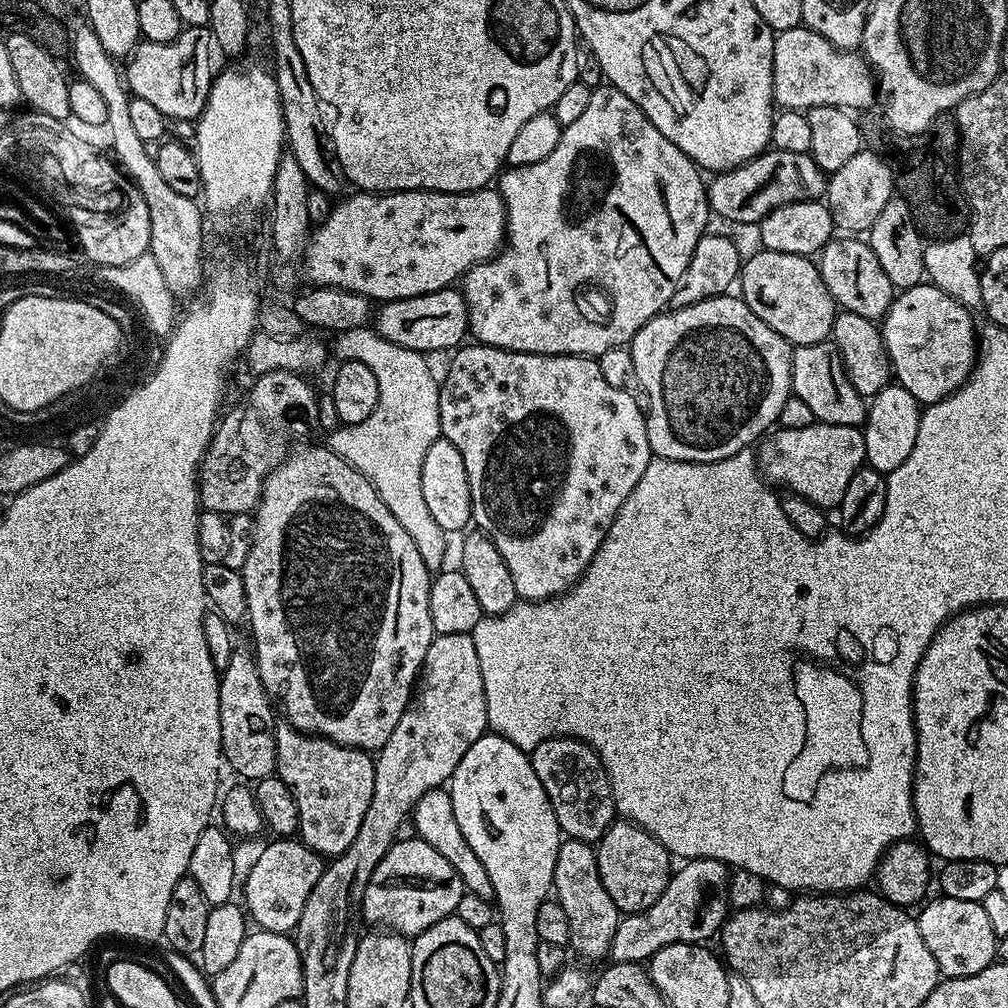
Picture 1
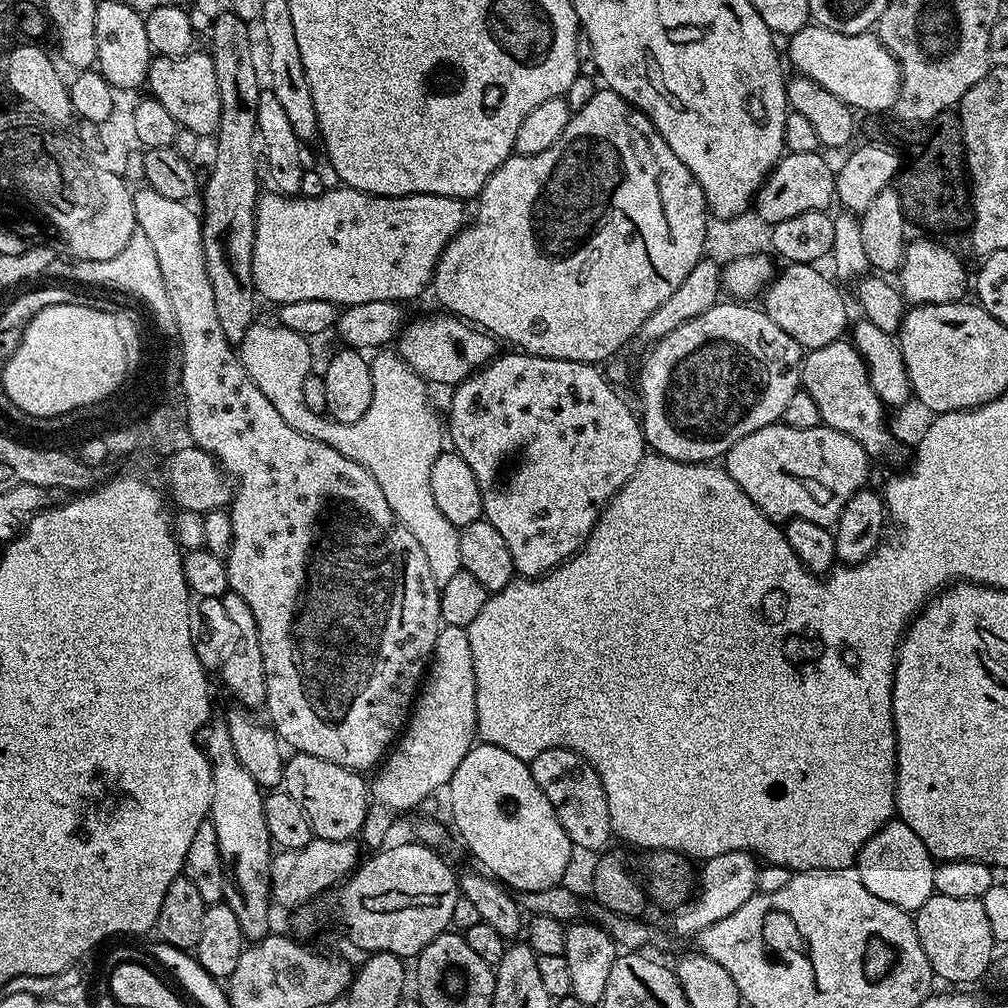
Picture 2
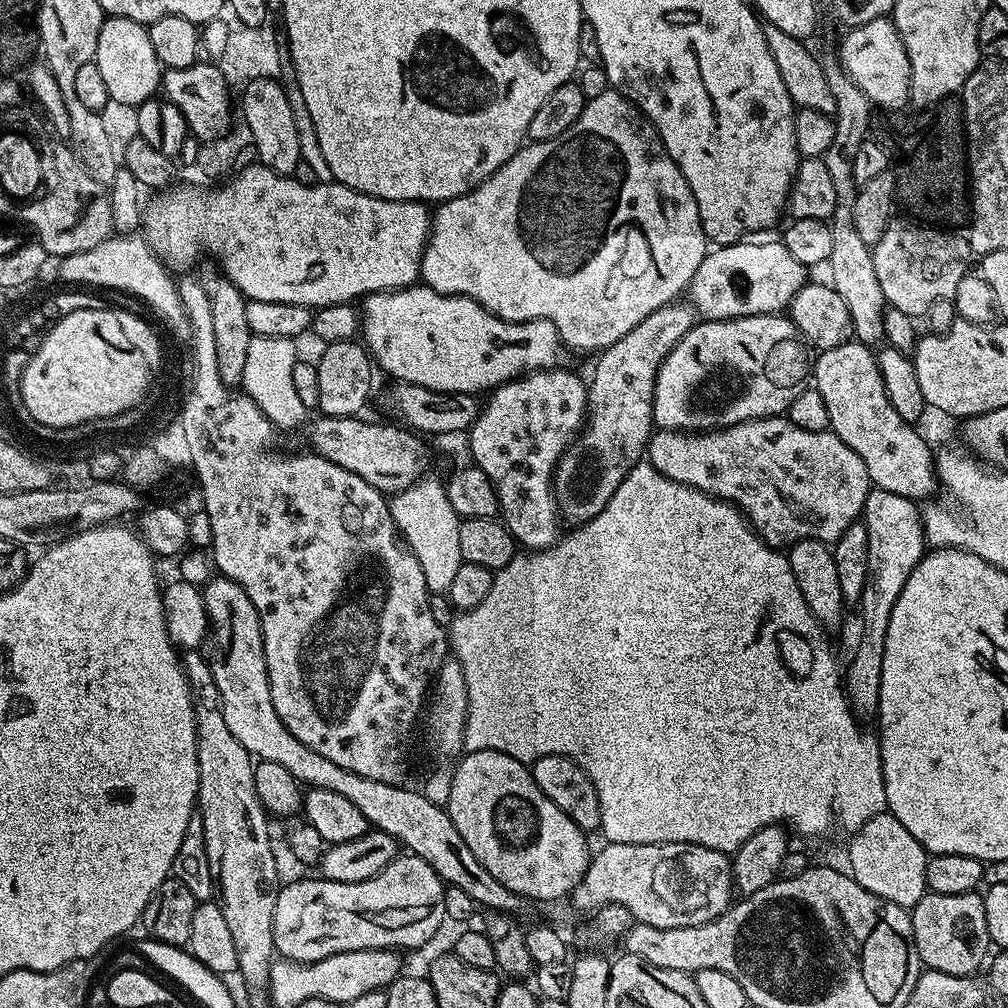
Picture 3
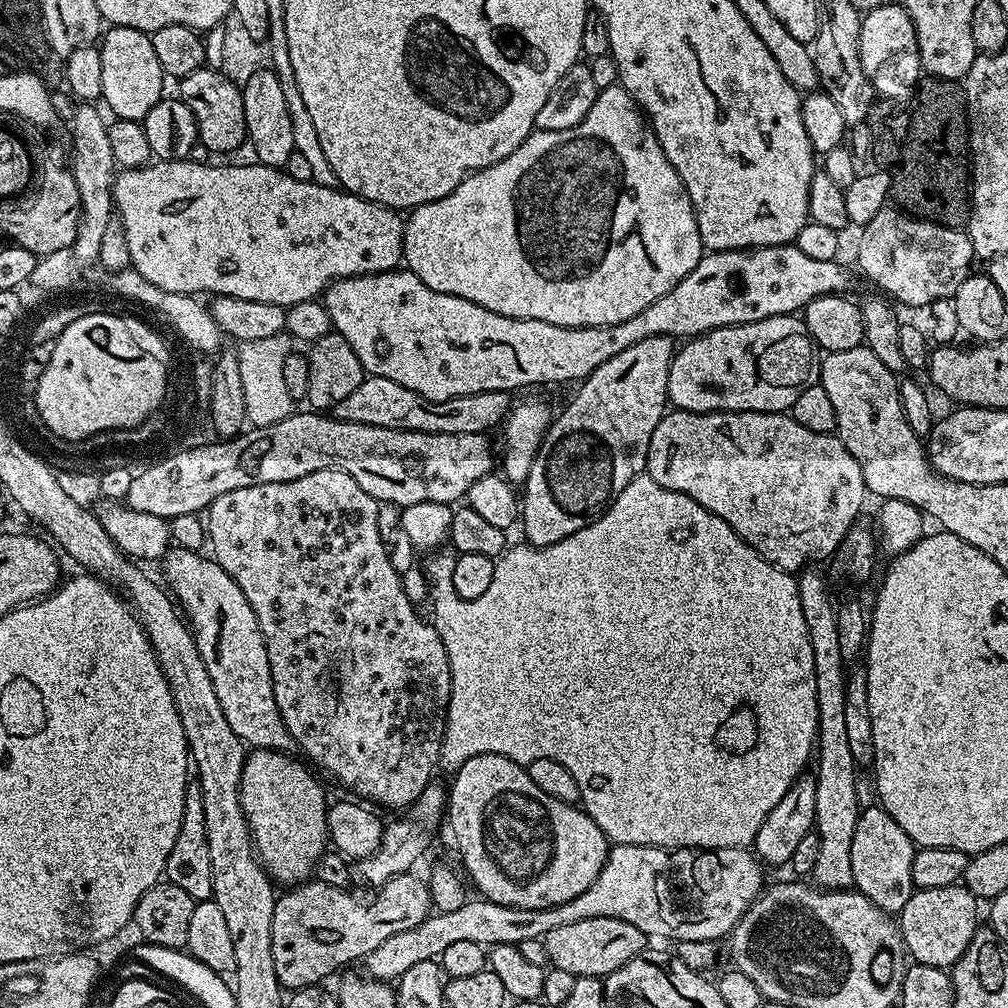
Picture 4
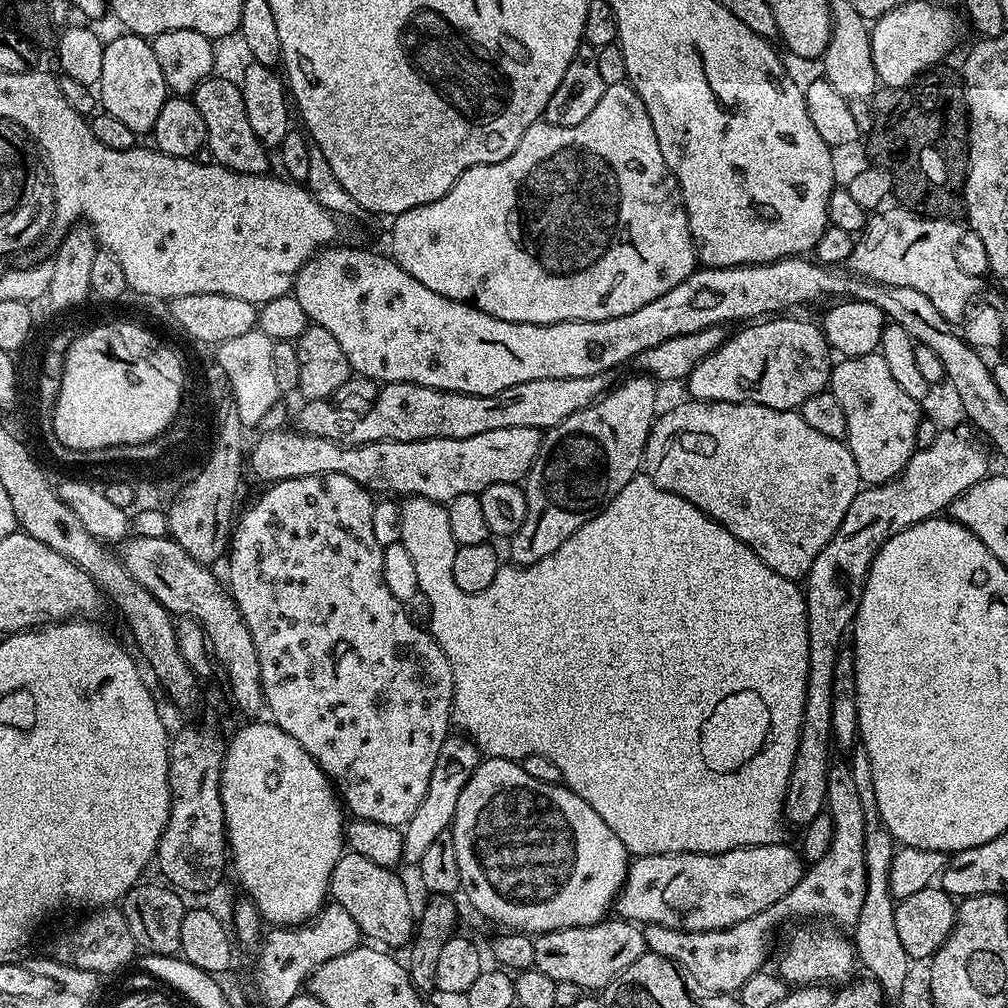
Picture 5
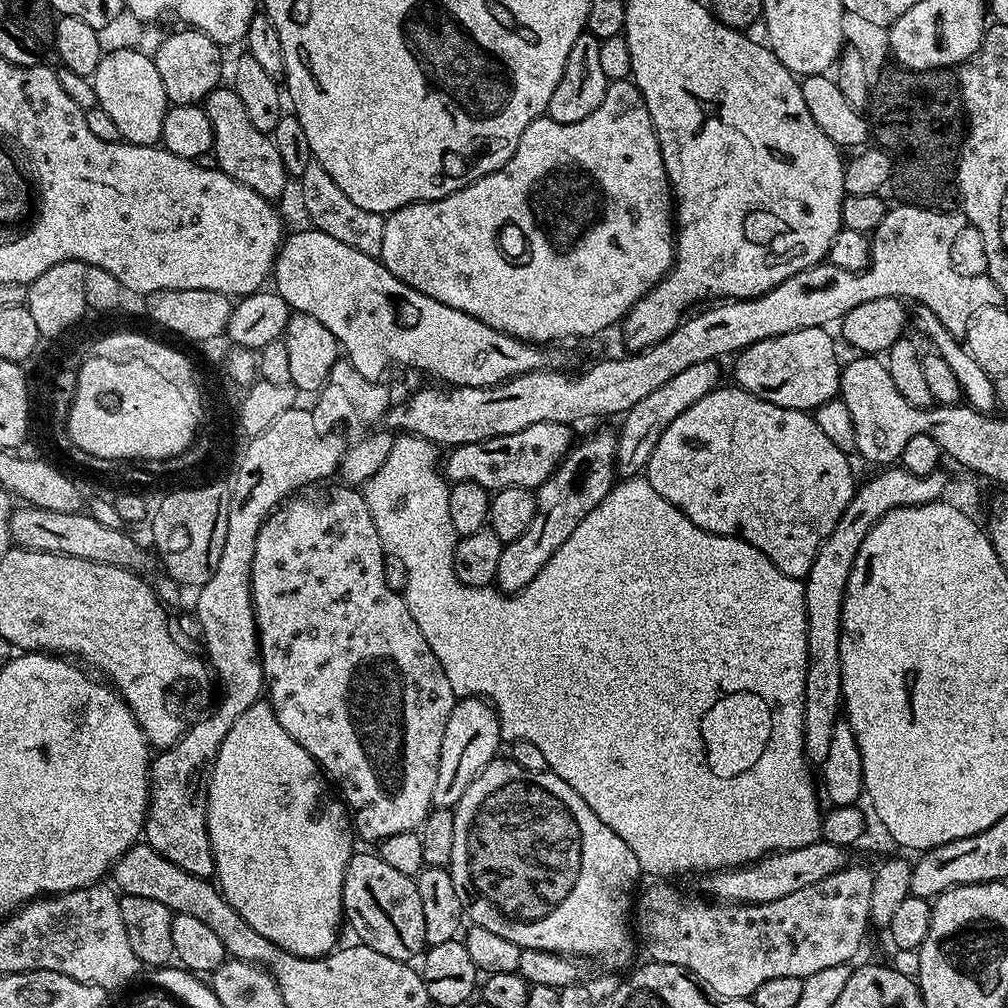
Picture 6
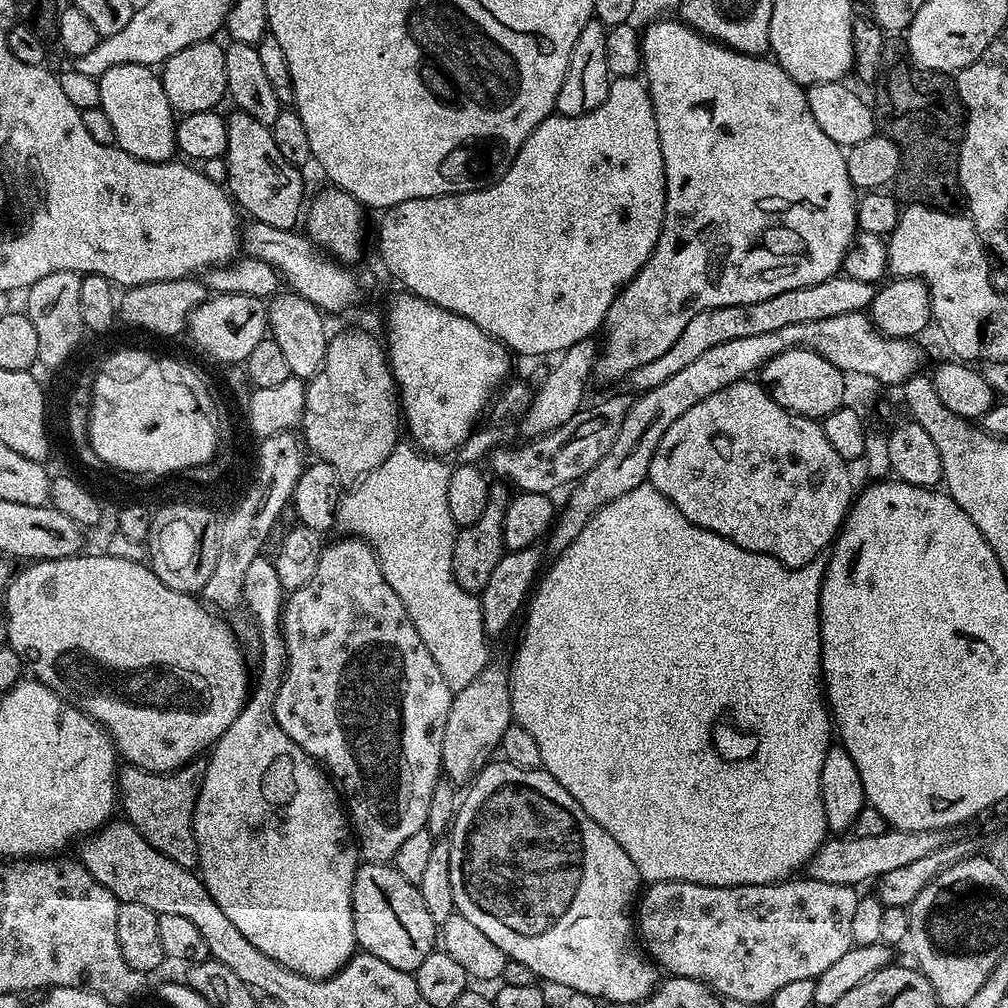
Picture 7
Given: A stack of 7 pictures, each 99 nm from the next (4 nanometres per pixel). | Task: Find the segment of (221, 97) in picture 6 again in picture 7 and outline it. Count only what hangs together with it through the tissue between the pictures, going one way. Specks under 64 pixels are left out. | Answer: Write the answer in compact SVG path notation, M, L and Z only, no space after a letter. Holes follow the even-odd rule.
M239 110L227 113L226 119L226 188L233 201L243 211L245 208L252 220L266 222L266 226L274 226L278 230L295 229L296 219L299 216L301 219L306 204L301 169L282 158L269 125L258 122L258 118L250 118L250 114Z

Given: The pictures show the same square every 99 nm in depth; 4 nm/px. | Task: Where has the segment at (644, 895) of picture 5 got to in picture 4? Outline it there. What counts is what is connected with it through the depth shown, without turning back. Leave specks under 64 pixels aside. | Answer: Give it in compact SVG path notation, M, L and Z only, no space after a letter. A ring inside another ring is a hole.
M612 844L598 878L570 902L550 908L518 908L502 906L483 898L470 898L459 910L429 914L418 926L390 934L390 938L386 938L382 946L370 950L370 954L364 956L362 967L374 980L396 982L402 974L406 974L406 970L410 970L410 966L436 960L454 942L519 946L530 938L543 940L550 930L555 930L558 926L573 925L574 922L590 918L622 919L630 922L631 926L636 926L648 938L665 936L673 942L720 942L731 933L732 927L744 917L746 910L764 891L766 881L763 870L765 871L761 861L748 848L674 848L669 851L667 848L649 848L646 844Z

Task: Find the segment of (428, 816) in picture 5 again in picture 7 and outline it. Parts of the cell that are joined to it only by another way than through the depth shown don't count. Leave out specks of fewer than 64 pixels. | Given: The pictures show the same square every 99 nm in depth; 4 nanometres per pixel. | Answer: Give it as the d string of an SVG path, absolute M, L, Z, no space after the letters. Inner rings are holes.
M489 662L470 683L462 686L462 690L455 692L452 697L446 730L442 734L440 767L443 775L457 786L464 786L475 780L485 764L493 759L494 753L500 747L502 734L506 734L512 723L514 717L509 669L505 665L503 668L496 662Z

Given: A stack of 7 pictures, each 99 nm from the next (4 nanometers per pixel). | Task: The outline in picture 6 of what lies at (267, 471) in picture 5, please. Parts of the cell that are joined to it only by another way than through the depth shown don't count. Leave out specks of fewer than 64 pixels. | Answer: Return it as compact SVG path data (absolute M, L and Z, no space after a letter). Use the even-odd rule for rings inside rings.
M538 422L534 426L526 426L526 430L518 430L518 434L502 434L494 438L486 438L482 442L473 444L457 444L442 464L442 471L452 484L458 482L474 482L478 486L489 490L502 488L530 488L537 489L550 478L550 474L560 465L569 448L574 443L573 429L558 422Z

